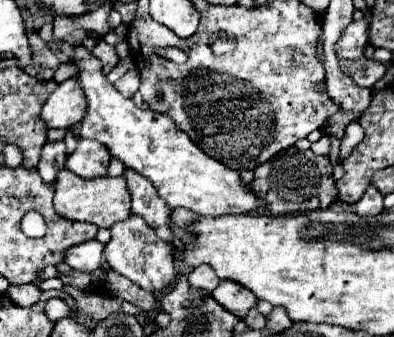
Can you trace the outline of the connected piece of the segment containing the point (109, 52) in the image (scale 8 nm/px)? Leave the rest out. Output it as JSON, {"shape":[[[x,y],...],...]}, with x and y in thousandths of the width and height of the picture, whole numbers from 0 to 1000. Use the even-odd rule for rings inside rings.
{"shape":[[[261,113],[246,119],[246,131],[241,131],[241,142],[236,142],[236,166],[261,184],[261,214],[266,214],[266,220],[277,220],[282,202],[287,202],[287,196],[297,190],[297,178],[302,178],[292,142],[277,136]]]}

